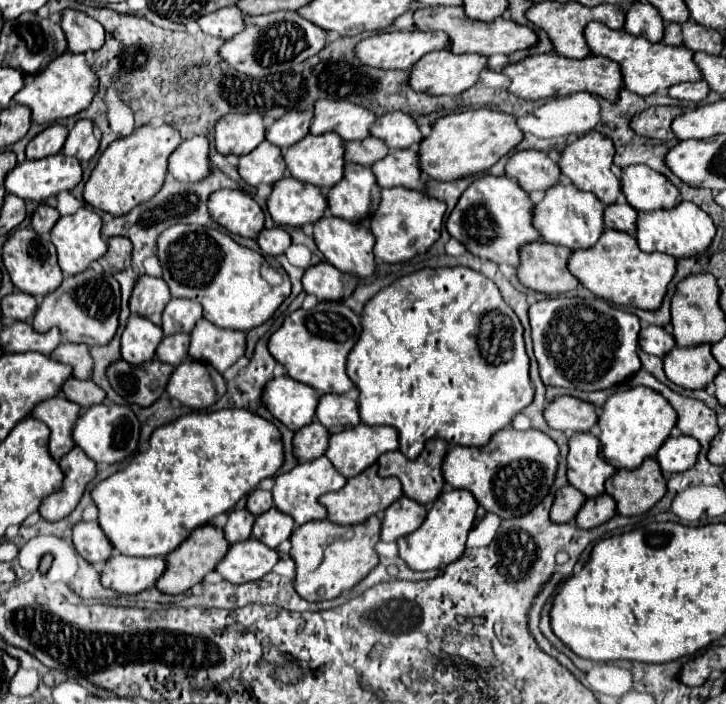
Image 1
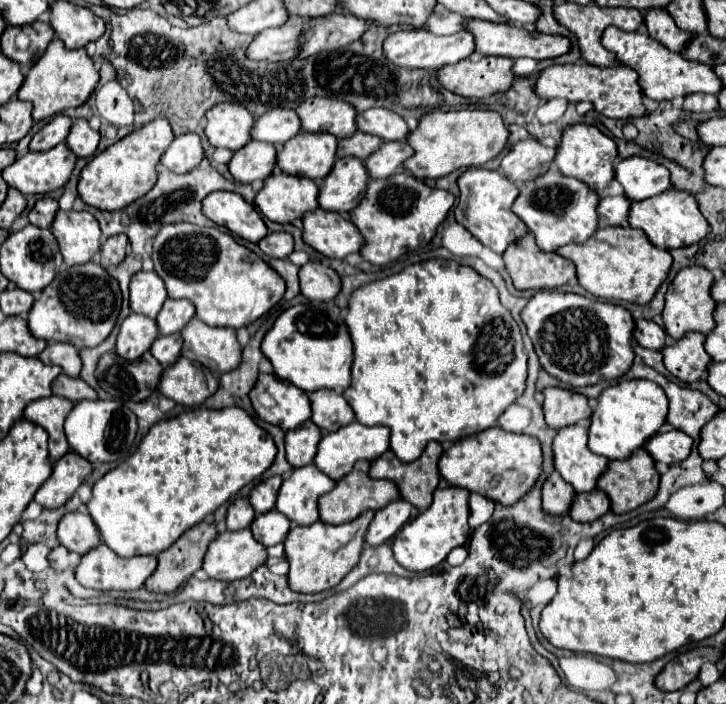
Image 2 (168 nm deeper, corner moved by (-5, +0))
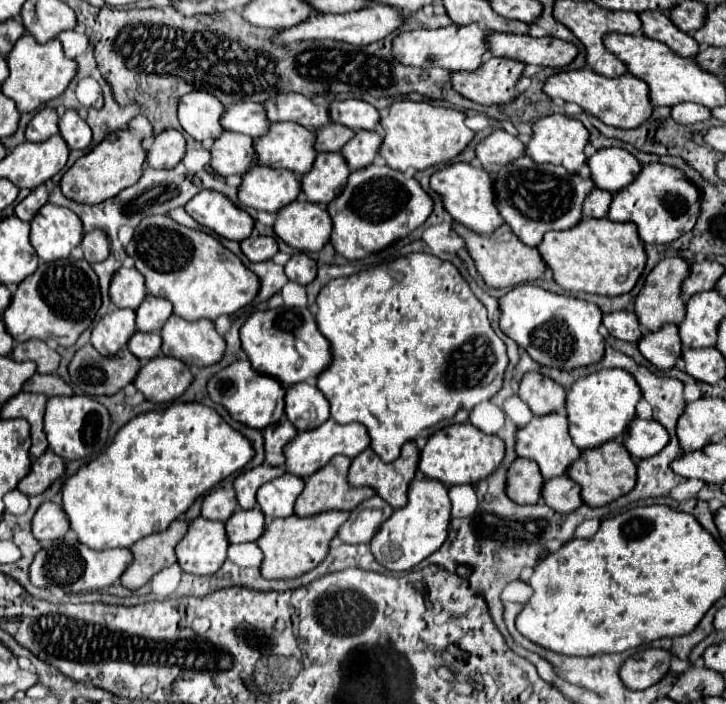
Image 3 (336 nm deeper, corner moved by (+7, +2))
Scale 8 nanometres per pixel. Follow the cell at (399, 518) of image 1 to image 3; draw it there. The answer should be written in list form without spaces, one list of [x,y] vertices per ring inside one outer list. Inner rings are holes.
[[[380,496],[368,498],[360,506],[356,506],[350,512],[348,522],[338,530],[338,538],[346,544],[360,544],[360,542],[370,542],[372,534],[376,534],[378,526],[390,518],[392,506],[384,502]]]

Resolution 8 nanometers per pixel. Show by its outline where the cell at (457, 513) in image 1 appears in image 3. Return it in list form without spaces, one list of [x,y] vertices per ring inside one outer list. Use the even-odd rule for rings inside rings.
[[[412,480],[408,488],[408,504],[394,510],[392,516],[378,528],[370,542],[370,550],[382,566],[392,572],[404,572],[414,568],[418,562],[428,558],[436,552],[446,536],[448,536],[448,522],[450,522],[450,498],[448,490],[438,480]]]

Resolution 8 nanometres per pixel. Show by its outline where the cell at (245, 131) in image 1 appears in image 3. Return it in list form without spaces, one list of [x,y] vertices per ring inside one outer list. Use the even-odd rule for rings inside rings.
[[[188,92],[178,102],[178,120],[180,126],[194,138],[194,140],[206,140],[206,138],[218,138],[222,132],[220,116],[224,112],[222,102],[204,92]]]

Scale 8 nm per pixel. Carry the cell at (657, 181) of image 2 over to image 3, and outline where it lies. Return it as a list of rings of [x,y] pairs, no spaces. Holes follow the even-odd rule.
[[[602,148],[588,158],[590,178],[596,188],[618,192],[640,174],[640,162],[624,148]]]

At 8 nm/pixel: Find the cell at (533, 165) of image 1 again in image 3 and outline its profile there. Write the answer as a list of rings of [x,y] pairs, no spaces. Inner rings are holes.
[[[494,130],[476,146],[476,158],[488,174],[496,174],[502,166],[524,154],[524,144],[518,136],[508,134],[506,130]]]

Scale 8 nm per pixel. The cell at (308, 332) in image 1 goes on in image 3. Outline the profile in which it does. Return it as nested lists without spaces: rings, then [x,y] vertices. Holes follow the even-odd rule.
[[[286,308],[254,312],[240,328],[242,350],[252,368],[276,378],[282,386],[292,386],[316,378],[330,364],[330,342],[324,342],[314,316],[308,308]]]

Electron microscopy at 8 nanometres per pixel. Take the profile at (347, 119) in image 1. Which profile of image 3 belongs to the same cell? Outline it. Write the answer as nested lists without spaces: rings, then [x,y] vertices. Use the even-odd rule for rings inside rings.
[[[288,92],[276,94],[270,102],[262,104],[270,122],[296,122],[306,128],[318,128],[330,122],[326,106],[316,106],[308,96]]]

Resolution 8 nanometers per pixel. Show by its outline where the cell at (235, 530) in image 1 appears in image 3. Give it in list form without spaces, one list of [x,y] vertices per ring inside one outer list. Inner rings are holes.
[[[216,488],[216,490],[212,490],[210,494],[204,496],[200,514],[204,518],[210,518],[210,520],[226,522],[236,510],[238,510],[238,500],[236,500],[234,490]]]

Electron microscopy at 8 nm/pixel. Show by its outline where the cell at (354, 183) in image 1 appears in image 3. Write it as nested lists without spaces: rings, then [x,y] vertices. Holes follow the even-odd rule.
[[[320,152],[312,170],[302,176],[300,190],[308,202],[326,206],[346,186],[350,168],[338,152]]]

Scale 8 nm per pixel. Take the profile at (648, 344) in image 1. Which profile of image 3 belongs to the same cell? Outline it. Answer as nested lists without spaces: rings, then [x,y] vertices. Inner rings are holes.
[[[618,310],[618,312],[608,312],[604,314],[604,322],[606,330],[620,340],[626,342],[638,342],[642,338],[642,328],[636,322],[636,314],[634,312],[626,312],[626,310]]]

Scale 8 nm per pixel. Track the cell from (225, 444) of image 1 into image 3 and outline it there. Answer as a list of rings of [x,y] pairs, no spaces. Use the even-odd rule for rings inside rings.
[[[198,402],[170,404],[164,410],[150,410],[134,416],[116,432],[112,444],[98,458],[68,476],[62,482],[62,510],[68,516],[70,530],[74,530],[78,540],[88,548],[130,548],[140,538],[164,532],[198,496],[204,496],[220,480],[242,470],[252,456],[252,444],[240,432],[230,428],[216,410]]]

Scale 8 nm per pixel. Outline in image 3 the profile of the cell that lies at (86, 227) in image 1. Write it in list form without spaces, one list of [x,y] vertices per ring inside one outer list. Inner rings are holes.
[[[50,202],[34,216],[34,220],[30,222],[30,226],[32,226],[32,230],[30,230],[30,242],[32,242],[38,258],[44,260],[44,262],[68,258],[70,250],[76,248],[80,244],[82,236],[84,236],[80,218],[72,210],[62,208],[62,206],[54,206]]]

